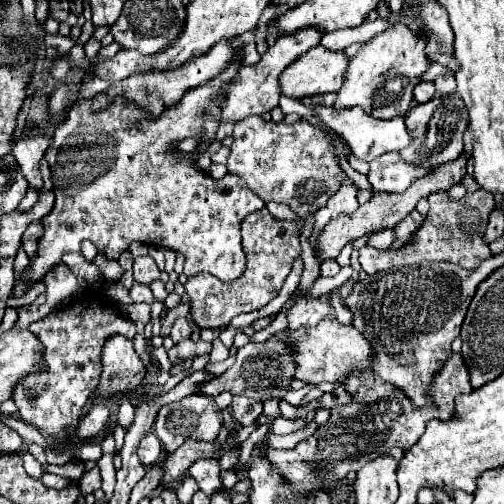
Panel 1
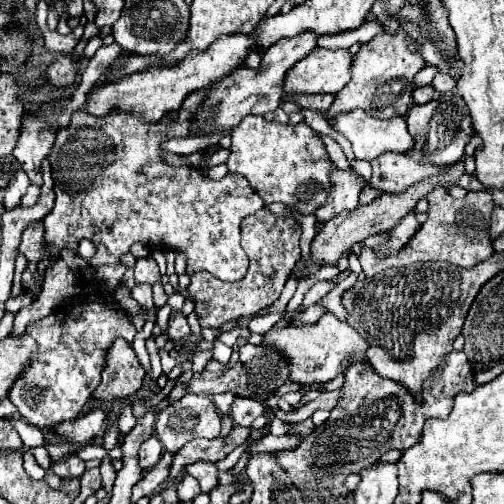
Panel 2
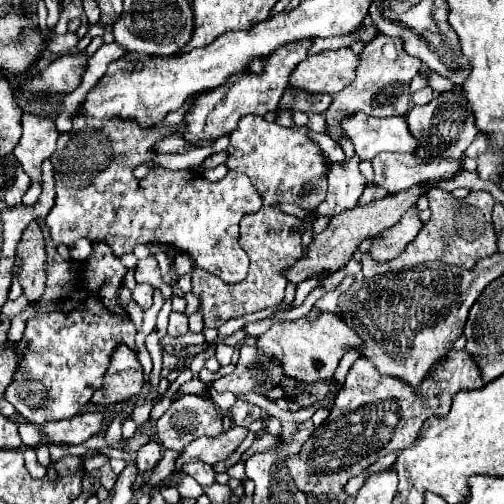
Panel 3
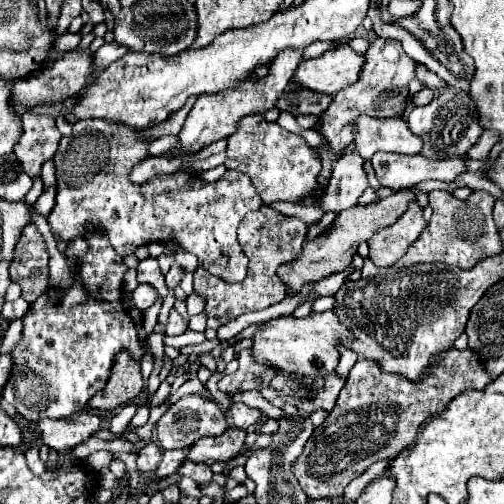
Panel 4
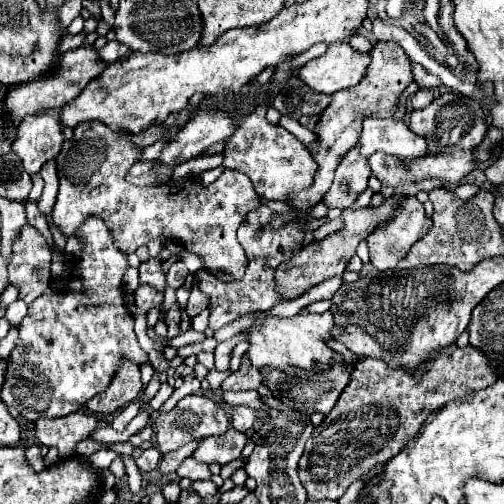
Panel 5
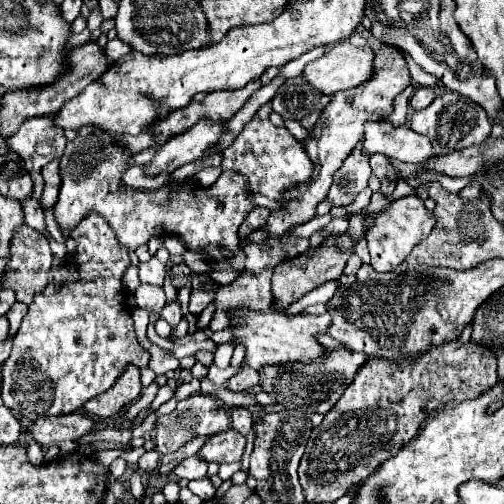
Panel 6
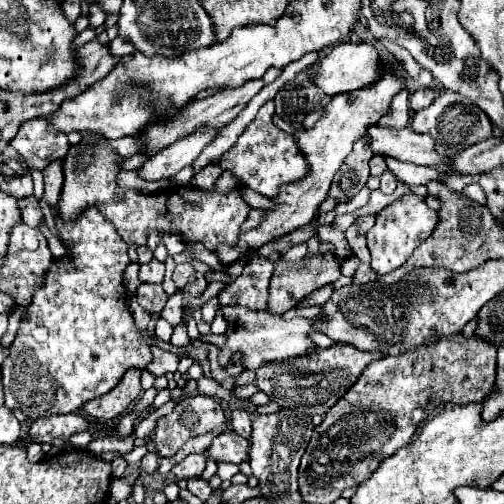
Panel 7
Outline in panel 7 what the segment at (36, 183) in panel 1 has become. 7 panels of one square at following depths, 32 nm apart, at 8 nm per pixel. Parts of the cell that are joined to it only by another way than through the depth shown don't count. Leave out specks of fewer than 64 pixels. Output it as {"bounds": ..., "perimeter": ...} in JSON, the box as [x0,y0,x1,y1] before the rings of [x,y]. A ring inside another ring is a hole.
{"bounds":[10,118,68,170],"perimeter":[[[32,118],[20,126],[10,146],[26,160],[30,170],[44,170],[52,160],[66,156],[68,138],[64,132],[56,132],[48,118]]]}

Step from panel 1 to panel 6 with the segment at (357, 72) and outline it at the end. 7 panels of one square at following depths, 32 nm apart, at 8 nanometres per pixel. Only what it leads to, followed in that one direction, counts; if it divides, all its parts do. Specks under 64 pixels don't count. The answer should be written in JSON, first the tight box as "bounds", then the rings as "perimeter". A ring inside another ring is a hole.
{"bounds":[250,44,410,242],"perimeter":[[[382,44],[380,50],[376,50],[376,62],[372,66],[372,76],[370,80],[366,80],[364,84],[360,84],[360,88],[350,88],[344,92],[336,92],[330,100],[330,104],[322,110],[318,124],[314,126],[314,130],[310,130],[312,138],[304,144],[310,160],[314,162],[316,170],[314,176],[310,180],[308,186],[302,186],[300,190],[290,190],[286,192],[280,202],[284,204],[284,212],[272,212],[268,218],[268,224],[264,230],[256,230],[250,238],[254,242],[262,240],[268,232],[272,234],[282,234],[288,228],[294,228],[298,224],[308,222],[314,216],[316,206],[326,198],[330,186],[332,186],[332,178],[334,172],[340,168],[340,164],[344,162],[344,158],[352,152],[352,148],[362,140],[364,128],[362,124],[366,120],[382,120],[388,118],[394,110],[394,98],[410,84],[410,72],[408,72],[408,62],[402,54],[402,50],[398,46],[392,44]]]}

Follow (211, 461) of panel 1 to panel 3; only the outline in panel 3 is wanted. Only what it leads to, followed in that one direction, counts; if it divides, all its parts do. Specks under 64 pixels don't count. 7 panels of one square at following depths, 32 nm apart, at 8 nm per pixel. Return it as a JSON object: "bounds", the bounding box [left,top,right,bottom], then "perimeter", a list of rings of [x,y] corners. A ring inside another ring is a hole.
{"bounds":[182,462,216,488],"perimeter":[[[194,462],[194,464],[186,464],[182,468],[182,472],[190,474],[192,478],[198,480],[198,484],[202,488],[208,488],[216,482],[216,470],[210,466],[210,464],[204,464],[204,462]]]}

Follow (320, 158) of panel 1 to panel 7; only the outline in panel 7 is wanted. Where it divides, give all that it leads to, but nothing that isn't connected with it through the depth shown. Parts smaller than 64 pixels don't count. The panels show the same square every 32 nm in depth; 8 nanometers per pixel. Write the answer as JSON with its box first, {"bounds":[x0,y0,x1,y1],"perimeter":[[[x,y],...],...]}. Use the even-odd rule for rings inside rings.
{"bounds":[220,100,308,198],"perimeter":[[[270,100],[258,110],[256,118],[238,136],[236,144],[220,158],[222,170],[230,170],[250,190],[264,194],[268,198],[276,198],[276,190],[280,190],[284,184],[292,184],[308,176],[308,160],[304,160],[304,154],[300,152],[300,148],[296,148],[296,138],[276,128],[270,122],[272,114],[274,114],[274,102]]]}

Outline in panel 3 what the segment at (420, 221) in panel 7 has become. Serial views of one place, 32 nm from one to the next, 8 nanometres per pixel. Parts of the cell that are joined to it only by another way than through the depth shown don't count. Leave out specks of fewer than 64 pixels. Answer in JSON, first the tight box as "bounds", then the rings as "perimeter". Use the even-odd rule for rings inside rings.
{"bounds":[370,206,422,262],"perimeter":[[[416,206],[410,208],[398,224],[394,224],[392,228],[388,228],[386,232],[382,232],[376,242],[372,244],[370,252],[372,252],[372,258],[378,260],[378,262],[386,262],[386,260],[392,260],[396,258],[408,242],[412,242],[416,238],[416,234],[420,232],[422,228],[422,222],[418,218],[418,210]]]}

